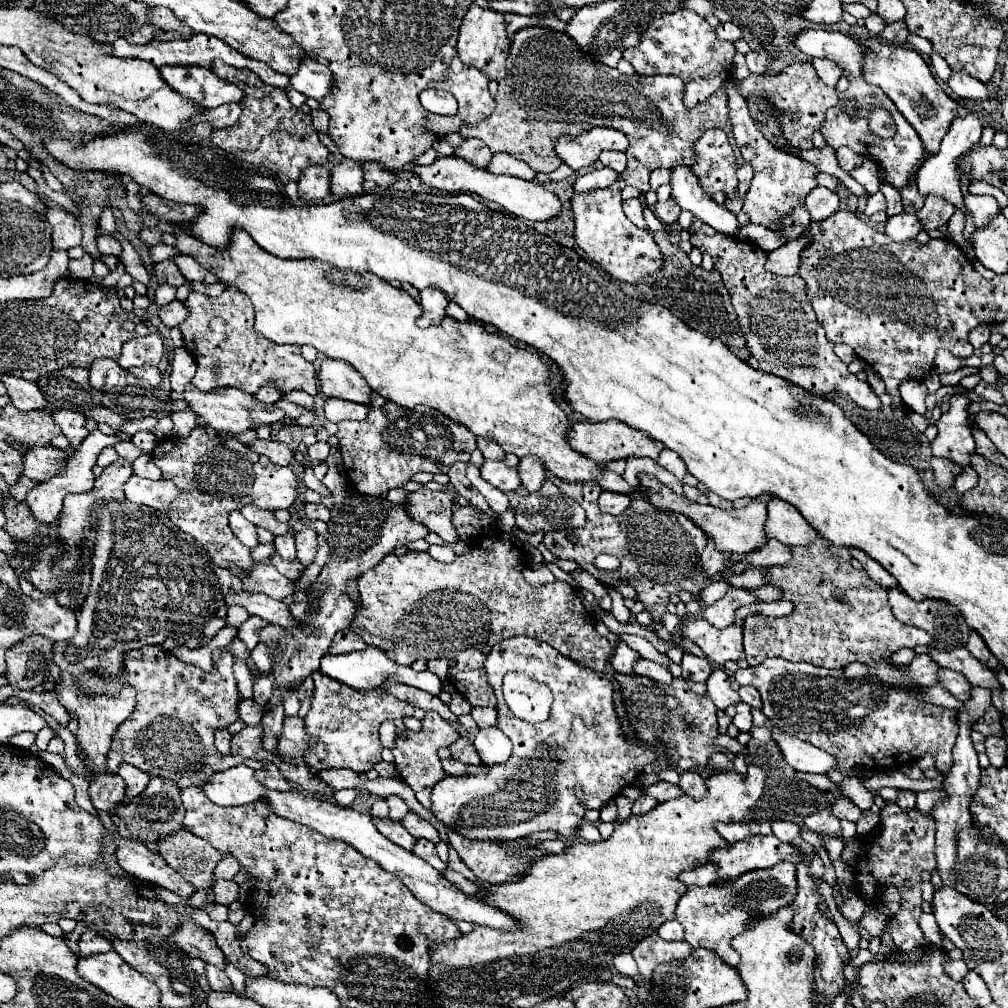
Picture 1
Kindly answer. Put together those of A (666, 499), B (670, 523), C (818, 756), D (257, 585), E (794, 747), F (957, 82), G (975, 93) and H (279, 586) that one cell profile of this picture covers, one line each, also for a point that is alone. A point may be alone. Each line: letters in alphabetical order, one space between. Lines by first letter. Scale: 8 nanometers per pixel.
A
B
C E
D H
F G

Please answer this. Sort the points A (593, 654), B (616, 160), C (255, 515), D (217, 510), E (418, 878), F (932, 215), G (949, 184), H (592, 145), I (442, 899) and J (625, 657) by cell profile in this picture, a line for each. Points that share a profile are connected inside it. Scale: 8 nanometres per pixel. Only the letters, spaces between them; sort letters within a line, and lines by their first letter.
A
B
C
D
E I
F
G
H
J

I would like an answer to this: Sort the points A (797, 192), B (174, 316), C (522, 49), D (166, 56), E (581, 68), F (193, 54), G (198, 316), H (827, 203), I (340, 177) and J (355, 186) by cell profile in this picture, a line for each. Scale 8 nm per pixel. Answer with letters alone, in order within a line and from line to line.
A
B
C E
D F
G
H
I J

